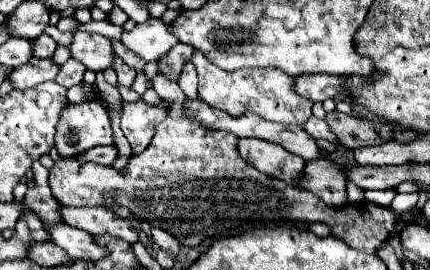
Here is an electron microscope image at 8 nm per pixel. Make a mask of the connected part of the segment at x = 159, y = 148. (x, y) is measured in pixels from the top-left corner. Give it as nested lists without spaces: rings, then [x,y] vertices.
[[[159,74],[153,78],[153,88],[161,98],[171,102],[171,114],[167,116],[165,122],[157,126],[157,132],[151,144],[147,146],[147,150],[141,152],[139,156],[133,156],[123,172],[117,172],[111,166],[101,166],[93,162],[79,164],[73,158],[61,158],[51,168],[49,174],[51,194],[61,206],[109,206],[111,202],[117,202],[121,206],[127,206],[131,214],[145,218],[151,226],[161,226],[165,232],[175,236],[187,248],[199,246],[205,240],[237,236],[255,226],[279,226],[279,222],[289,224],[289,220],[307,222],[307,224],[325,222],[331,226],[333,236],[345,240],[349,246],[363,252],[377,252],[377,248],[383,242],[387,242],[391,234],[395,234],[395,224],[399,222],[399,214],[395,214],[391,208],[383,208],[371,202],[331,208],[325,202],[321,202],[321,198],[317,198],[307,190],[299,190],[283,180],[269,178],[267,174],[253,170],[253,166],[243,162],[237,152],[237,140],[239,140],[237,136],[221,130],[209,130],[193,120],[183,118],[181,104],[185,100],[185,94],[177,82],[171,82]]]

